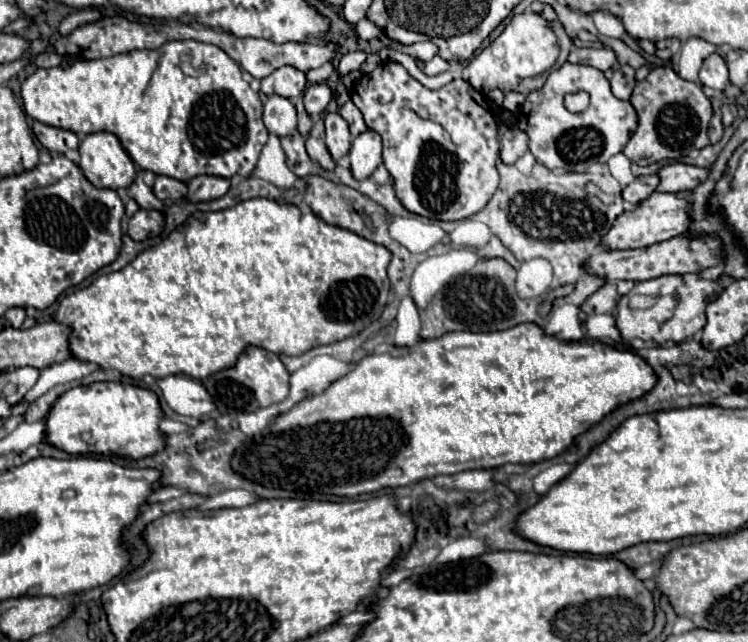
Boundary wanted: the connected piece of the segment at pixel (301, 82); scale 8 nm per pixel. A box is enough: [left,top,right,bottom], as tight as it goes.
[261,67,307,97]

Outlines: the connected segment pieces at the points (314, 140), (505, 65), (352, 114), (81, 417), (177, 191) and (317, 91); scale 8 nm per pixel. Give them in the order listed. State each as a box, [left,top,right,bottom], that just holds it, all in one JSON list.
[[305,119,335,169],[463,11,559,95],[339,103,367,137],[45,383,165,459],[153,175,187,203],[305,83,331,119]]

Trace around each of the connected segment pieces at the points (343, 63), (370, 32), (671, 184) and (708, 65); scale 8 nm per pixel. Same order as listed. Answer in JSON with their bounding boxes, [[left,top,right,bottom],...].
[[337,51,367,77],[355,19,379,41],[657,163,707,193],[699,53,729,89]]

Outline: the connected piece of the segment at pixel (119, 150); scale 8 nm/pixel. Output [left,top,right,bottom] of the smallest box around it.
[79,133,135,189]

